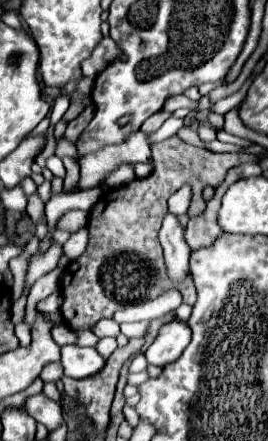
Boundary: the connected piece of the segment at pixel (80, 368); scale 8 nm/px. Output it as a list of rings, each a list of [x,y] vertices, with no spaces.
[[[63,346],[61,348],[61,364],[65,368],[65,376],[89,378],[89,376],[99,374],[105,368],[105,358],[95,348]]]

